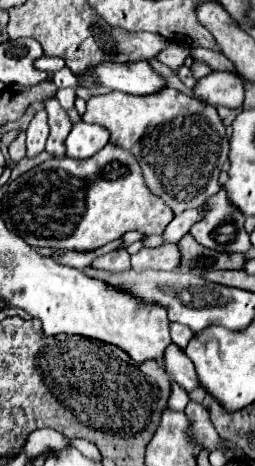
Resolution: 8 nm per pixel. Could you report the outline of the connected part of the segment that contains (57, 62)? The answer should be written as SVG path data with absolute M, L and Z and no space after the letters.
M42 56L36 60L36 68L40 70L50 70L50 72L56 72L60 70L60 66L64 66L64 60L62 58L54 58L54 56Z

